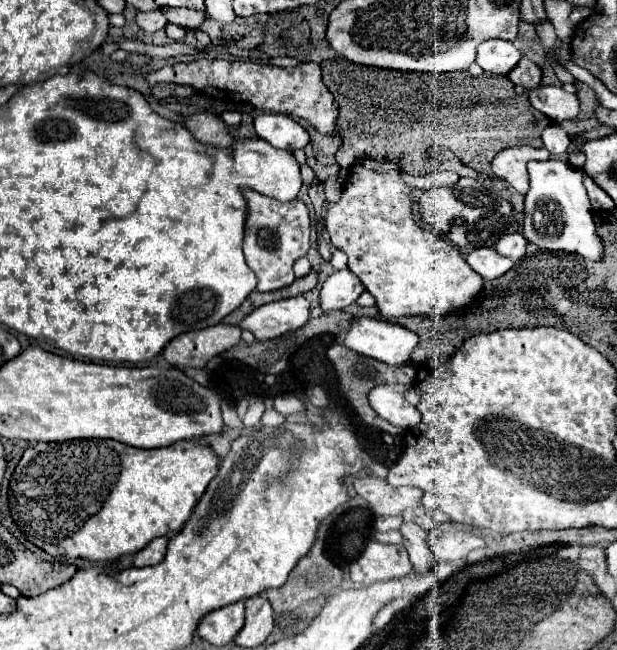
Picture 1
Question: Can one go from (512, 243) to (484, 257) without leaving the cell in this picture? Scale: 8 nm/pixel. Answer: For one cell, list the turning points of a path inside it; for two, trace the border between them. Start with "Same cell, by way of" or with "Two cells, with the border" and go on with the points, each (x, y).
Two cells, with the border (493, 247), (494, 250), (498, 252), (498, 254), (501, 254), (502, 256), (507, 256), (508, 258), (510, 258), (510, 260), (513, 260), (515, 263)

